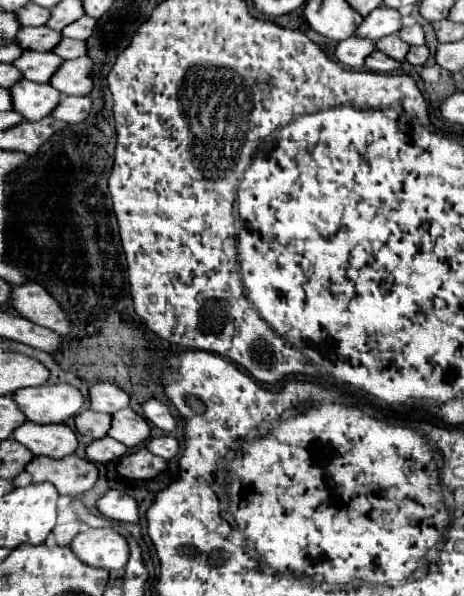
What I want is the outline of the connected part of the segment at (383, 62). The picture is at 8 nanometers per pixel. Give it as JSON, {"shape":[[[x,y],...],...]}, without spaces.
{"shape":[[[377,51],[365,59],[365,67],[371,71],[377,71],[377,73],[393,73],[393,71],[401,69],[401,61],[393,61],[391,57],[385,57],[385,53]]]}

